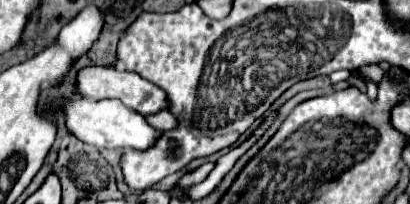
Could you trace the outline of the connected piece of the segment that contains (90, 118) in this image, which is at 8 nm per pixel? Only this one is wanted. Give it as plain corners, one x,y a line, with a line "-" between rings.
76,97
74,101
54,101
52,105
64,105
68,115
68,129
84,143
94,145
98,149
136,149
144,151
150,145
156,145
162,131
150,127
140,113
132,113
132,109
124,107
116,99
92,101
86,97

